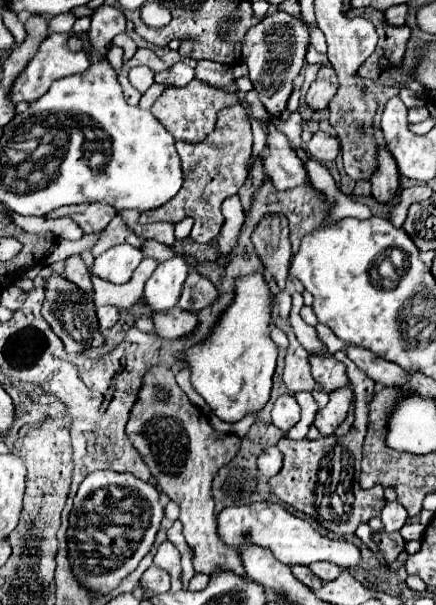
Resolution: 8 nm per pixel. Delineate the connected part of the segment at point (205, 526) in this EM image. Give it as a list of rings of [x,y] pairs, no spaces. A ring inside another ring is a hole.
[[[157,364],[145,374],[125,432],[135,450],[141,454],[143,462],[149,466],[151,476],[157,480],[161,492],[165,492],[173,502],[179,504],[183,536],[195,550],[195,572],[211,574],[215,566],[223,566],[237,574],[245,574],[239,554],[231,546],[225,546],[221,538],[217,538],[217,516],[211,492],[215,474],[237,454],[241,438],[237,438],[235,434],[217,432],[211,426],[209,418],[177,386],[175,374],[167,364]],[[155,386],[163,386],[169,390],[169,402],[159,402],[155,398]]]

